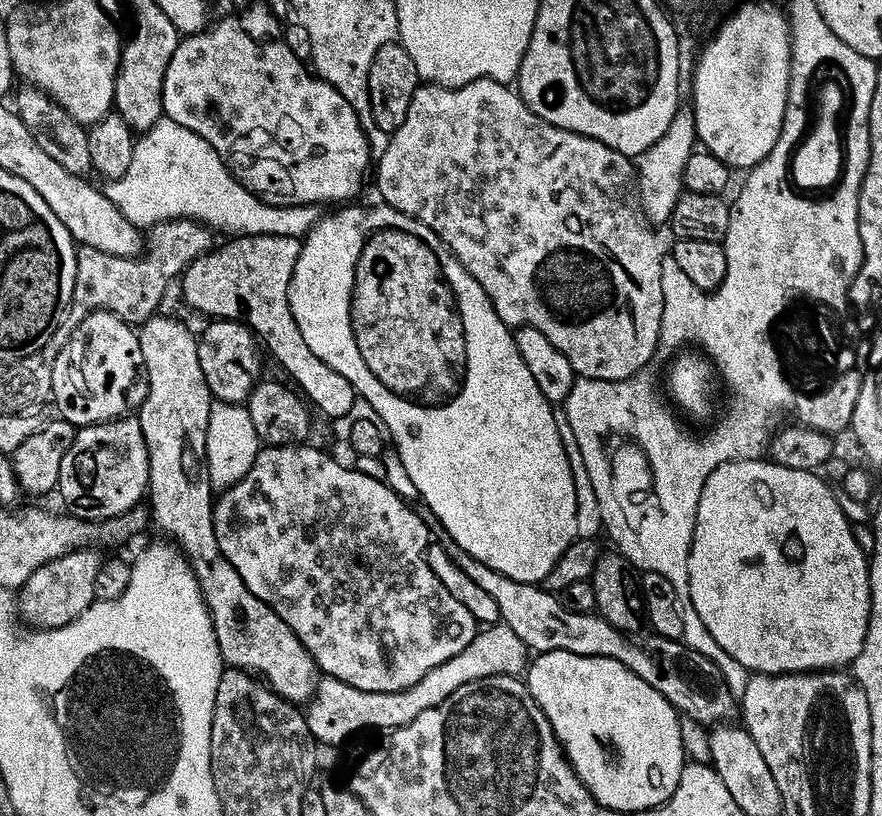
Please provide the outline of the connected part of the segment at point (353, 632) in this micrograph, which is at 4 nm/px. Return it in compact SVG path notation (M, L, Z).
M305 442L261 447L248 473L237 484L231 484L215 497L212 529L218 550L226 562L238 570L238 578L246 582L246 590L250 590L254 598L266 602L266 606L274 610L274 614L278 614L286 626L290 626L298 642L302 642L304 649L312 655L317 669L324 676L333 676L335 680L346 682L363 692L401 692L430 674L434 666L442 666L442 662L466 650L478 631L476 619L470 610L466 610L466 606L462 606L462 602L458 602L458 598L454 598L454 594L450 594L450 590L446 590L446 586L442 586L442 582L438 582L438 574L430 570L428 528L423 518L411 508L413 505L399 496L379 475L367 476L356 468L347 468L334 457L327 456L322 449L311 448L310 445Z

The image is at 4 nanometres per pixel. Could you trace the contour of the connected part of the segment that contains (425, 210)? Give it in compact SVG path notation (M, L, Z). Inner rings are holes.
M475 80L469 84L463 84L461 88L447 88L441 84L421 83L420 87L414 90L414 98L410 98L410 110L406 110L406 118L403 120L402 126L398 126L398 130L391 133L387 140L388 145L385 146L384 153L381 156L379 153L378 156L380 166L376 172L376 184L380 187L381 197L379 199L391 208L434 229L442 238L442 242L446 242L446 246L456 255L458 262L462 262L462 266L466 266L466 270L475 278L478 286L482 286L482 290L486 290L498 318L504 324L513 330L526 326L534 326L534 330L542 330L542 334L546 334L546 338L550 338L550 342L554 342L554 346L558 346L558 350L562 350L562 354L566 354L566 358L570 358L570 366L576 371L577 377L585 376L599 380L629 380L632 376L643 373L647 369L644 367L651 362L652 355L658 352L660 348L660 327L662 326L662 306L664 305L662 302L662 262L666 258L666 252L665 249L664 252L660 249L660 240L656 237L657 229L644 213L643 204L640 201L637 165L629 157L594 138L570 130L562 130L558 126L538 118L538 114L534 114L534 110L530 110L530 106L526 106L526 102L520 97L520 93L515 87L499 80Z

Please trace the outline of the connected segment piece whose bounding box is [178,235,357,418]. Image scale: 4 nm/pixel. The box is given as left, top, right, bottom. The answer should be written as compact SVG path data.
M245 235L229 241L229 244L224 244L221 248L213 247L184 269L178 284L180 292L188 288L188 293L182 296L183 303L192 300L188 308L205 312L208 318L243 321L258 337L267 355L269 352L284 367L285 372L296 382L295 387L302 393L303 399L315 411L317 408L327 418L346 414L357 398L354 386L350 386L350 382L346 382L346 378L342 378L338 370L330 370L330 366L326 366L326 362L322 362L322 358L318 358L314 350L304 344L302 330L298 330L298 322L294 322L294 314L290 314L288 309L288 287L294 274L294 266L298 262L301 241L294 236Z

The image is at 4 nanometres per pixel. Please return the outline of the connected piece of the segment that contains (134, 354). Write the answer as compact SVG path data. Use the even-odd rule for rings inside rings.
M110 311L90 312L75 328L51 368L52 404L55 404L61 419L77 428L127 415L139 409L147 393L148 376L145 373L140 337L131 325Z

